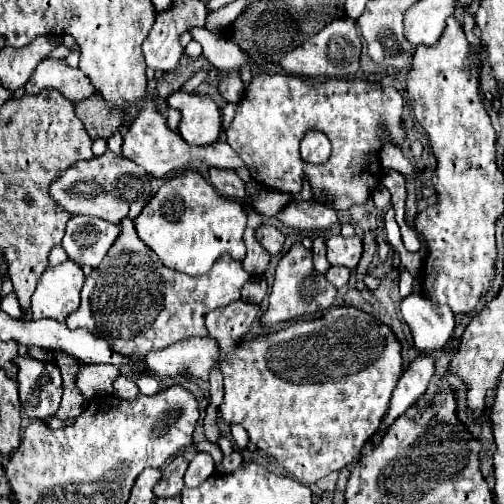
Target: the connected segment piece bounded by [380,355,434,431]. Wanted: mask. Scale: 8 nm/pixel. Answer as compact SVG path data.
M422 355L408 365L408 369L398 381L398 387L392 393L388 415L384 417L384 423L380 427L382 431L386 431L388 425L392 425L408 407L412 407L424 395L432 375L434 375L434 361L430 357Z

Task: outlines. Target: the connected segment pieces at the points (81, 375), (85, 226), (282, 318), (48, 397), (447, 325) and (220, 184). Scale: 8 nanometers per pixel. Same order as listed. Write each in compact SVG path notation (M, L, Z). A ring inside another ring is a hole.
M82 365L76 375L76 387L82 391L80 395L90 401L100 395L114 393L114 379L120 375L118 367L112 365Z
M76 215L66 223L66 235L62 239L62 247L70 261L76 265L90 265L98 267L102 259L106 257L108 249L116 241L120 233L120 227L98 219L98 217L86 217Z
M294 245L276 267L276 279L272 285L272 293L268 297L268 309L260 317L260 325L266 329L274 329L280 323L286 323L290 319L312 315L322 309L330 309L334 305L336 289L332 283L326 281L324 275L318 275L312 267L312 251L304 249L302 245Z
M30 355L16 357L18 365L16 381L20 385L20 403L28 417L48 419L52 417L62 399L62 377L54 363L42 363Z
M420 293L402 299L402 317L410 327L418 353L444 349L454 337L454 315L450 307L434 305Z
M212 167L210 169L210 181L220 195L230 197L230 199L238 199L238 201L244 199L244 181L236 175L236 171Z

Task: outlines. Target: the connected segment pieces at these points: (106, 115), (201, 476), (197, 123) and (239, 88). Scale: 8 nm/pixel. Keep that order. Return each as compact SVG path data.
M92 95L90 101L86 101L84 105L78 103L76 105L76 113L82 119L88 135L92 139L96 137L104 137L108 139L110 135L114 135L120 129L120 117L116 113L112 113L110 109L106 109L104 101L94 101L100 99L98 95Z
M196 453L196 457L190 461L186 475L184 475L184 485L186 487L198 487L202 481L206 481L214 473L214 461L208 453Z
M174 93L172 105L182 111L180 135L190 145L212 145L222 133L222 111L206 95Z
M228 77L220 83L220 93L226 101L234 101L238 103L244 95L244 85L242 85L242 79L240 77Z

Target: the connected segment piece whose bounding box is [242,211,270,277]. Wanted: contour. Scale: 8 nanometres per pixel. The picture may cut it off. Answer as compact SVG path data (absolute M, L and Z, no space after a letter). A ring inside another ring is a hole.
M252 211L248 213L248 225L246 225L246 231L244 231L244 241L246 241L246 247L248 247L248 253L246 253L246 259L242 261L244 269L252 275L252 277L258 277L264 273L264 269L268 267L268 253L258 245L256 237L254 237L254 231L256 227L262 225L262 219L260 215L252 215Z

